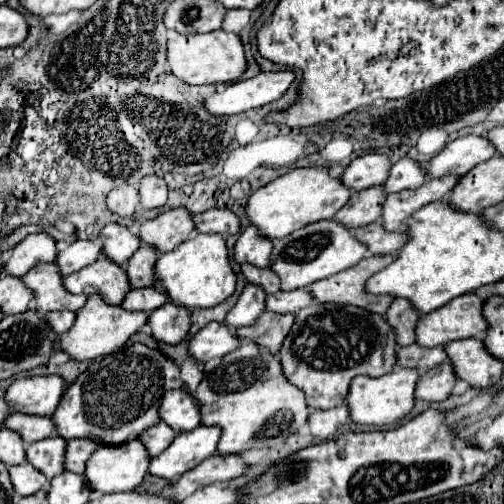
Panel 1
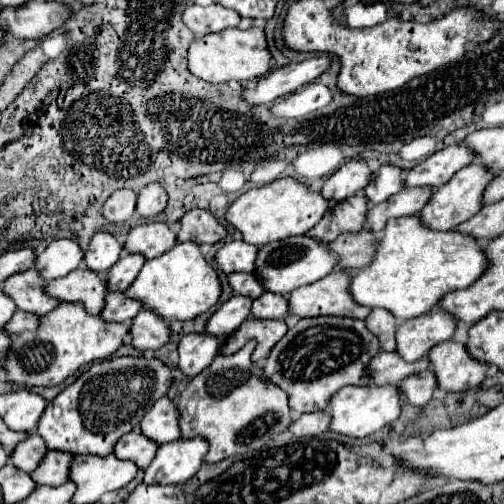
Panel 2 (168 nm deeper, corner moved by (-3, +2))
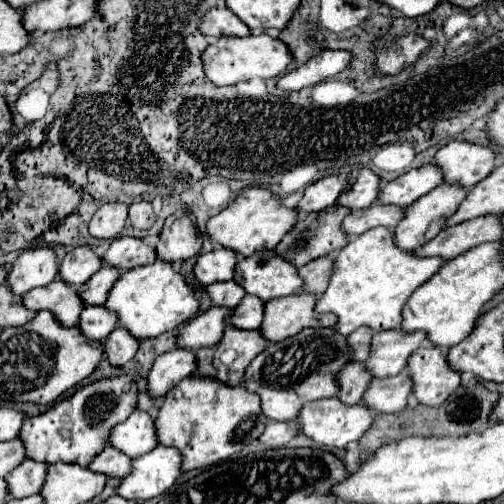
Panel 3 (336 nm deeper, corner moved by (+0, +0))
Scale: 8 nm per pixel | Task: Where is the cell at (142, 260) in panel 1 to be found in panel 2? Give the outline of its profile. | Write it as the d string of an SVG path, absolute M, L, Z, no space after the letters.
M141 254L123 256L121 262L117 262L117 266L109 270L109 276L107 276L109 290L123 292L127 286L131 286L133 278L137 278L143 264L145 264L145 258L141 258Z

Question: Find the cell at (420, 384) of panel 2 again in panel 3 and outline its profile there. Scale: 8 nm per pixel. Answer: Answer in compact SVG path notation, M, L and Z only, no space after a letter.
M408 368L396 376L372 380L362 396L362 404L374 412L396 414L406 406L412 380Z

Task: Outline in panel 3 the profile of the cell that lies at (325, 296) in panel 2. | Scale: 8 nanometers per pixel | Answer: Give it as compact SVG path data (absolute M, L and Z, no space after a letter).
M298 292L286 298L274 298L264 304L264 320L260 334L268 342L282 342L302 332L302 328L330 328L336 322L334 314L316 314L314 294Z

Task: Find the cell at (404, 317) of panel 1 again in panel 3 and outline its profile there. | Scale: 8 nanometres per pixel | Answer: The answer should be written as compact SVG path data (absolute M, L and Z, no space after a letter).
M358 328L352 334L348 334L348 344L352 348L352 360L350 362L364 362L368 352L370 352L370 338L372 338L372 330L370 328Z

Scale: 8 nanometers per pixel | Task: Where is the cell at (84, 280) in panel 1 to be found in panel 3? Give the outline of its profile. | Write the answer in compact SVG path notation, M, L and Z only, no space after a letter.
M54 280L42 288L32 288L30 292L26 292L22 296L22 302L32 312L40 312L40 310L52 312L54 318L64 328L76 326L80 312L84 308L76 290L68 284L64 284L62 280Z

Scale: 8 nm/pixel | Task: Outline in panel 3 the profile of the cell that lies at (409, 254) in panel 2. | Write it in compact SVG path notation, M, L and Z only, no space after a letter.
M374 228L360 234L356 240L350 240L346 248L334 256L328 290L318 298L314 308L318 314L336 314L338 322L334 324L334 330L342 332L342 336L348 336L360 326L368 326L374 332L394 330L402 322L402 306L410 294L430 280L442 264L442 258L418 258L400 250L388 228Z

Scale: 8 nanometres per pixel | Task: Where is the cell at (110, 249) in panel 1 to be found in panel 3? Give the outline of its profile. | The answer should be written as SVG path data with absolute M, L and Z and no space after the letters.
M78 246L64 256L58 278L62 278L62 282L70 286L82 286L84 282L90 280L92 274L100 270L100 266L102 266L102 260L100 256L94 254L92 248Z

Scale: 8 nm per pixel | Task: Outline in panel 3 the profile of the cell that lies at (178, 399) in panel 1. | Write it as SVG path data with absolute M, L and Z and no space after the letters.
M134 410L126 422L110 430L108 444L122 450L130 458L138 458L158 446L154 420L144 410Z

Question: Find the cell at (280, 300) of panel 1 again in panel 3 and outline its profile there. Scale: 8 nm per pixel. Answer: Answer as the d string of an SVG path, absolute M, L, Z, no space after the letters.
M246 294L244 300L232 310L228 324L240 330L258 330L262 324L262 312L264 312L264 302L258 300L258 296Z

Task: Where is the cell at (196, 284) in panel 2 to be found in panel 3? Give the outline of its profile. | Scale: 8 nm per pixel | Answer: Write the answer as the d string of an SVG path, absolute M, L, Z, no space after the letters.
M156 260L154 264L122 272L112 286L104 306L116 312L120 328L126 328L136 340L146 340L156 338L162 332L176 330L188 322L198 310L198 298L194 290L184 282L182 274L172 268L172 264Z

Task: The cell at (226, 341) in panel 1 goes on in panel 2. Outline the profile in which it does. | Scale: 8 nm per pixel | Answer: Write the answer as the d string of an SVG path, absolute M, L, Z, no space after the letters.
M193 332L183 336L177 348L179 370L187 376L199 374L219 354L219 346L221 340L209 332Z

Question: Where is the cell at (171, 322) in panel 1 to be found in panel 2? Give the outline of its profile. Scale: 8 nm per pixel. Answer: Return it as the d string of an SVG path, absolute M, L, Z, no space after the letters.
M141 310L131 322L131 344L139 350L157 350L171 340L171 328L153 310Z

